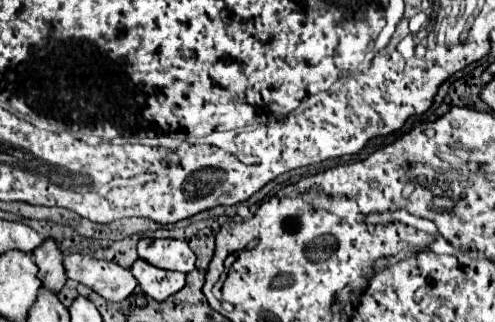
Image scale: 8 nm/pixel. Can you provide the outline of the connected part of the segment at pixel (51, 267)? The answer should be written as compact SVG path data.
M48 237L40 247L32 251L34 263L38 265L38 277L44 287L58 293L62 285L66 283L66 271L64 271L64 255L58 247L58 243Z

